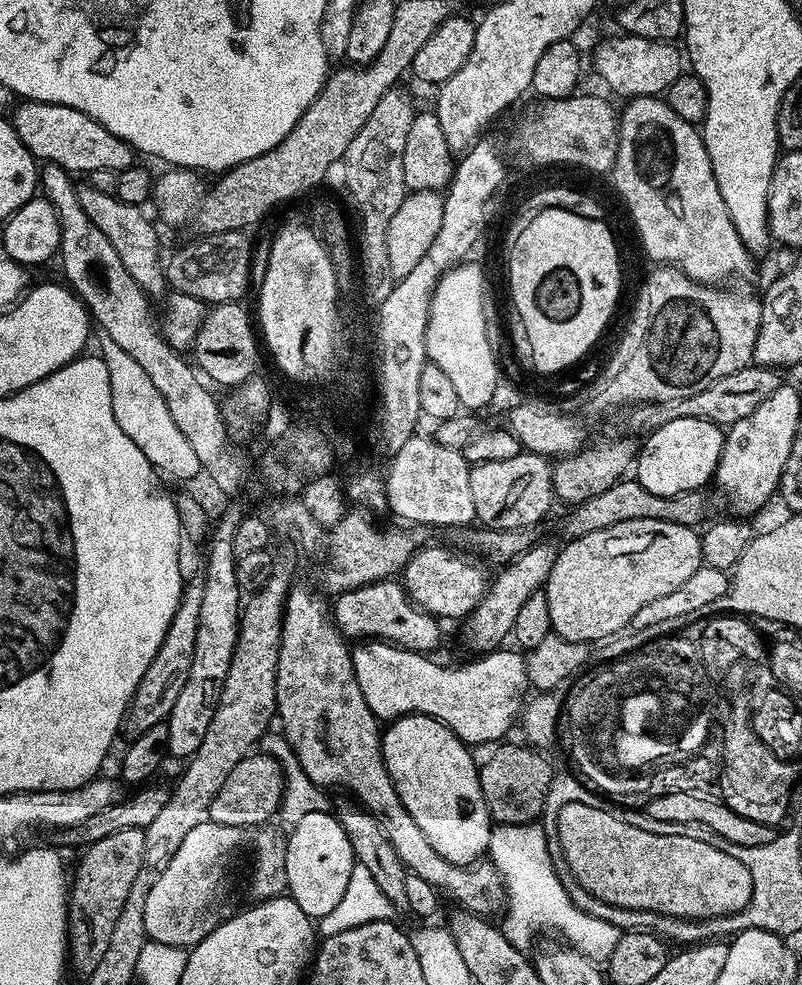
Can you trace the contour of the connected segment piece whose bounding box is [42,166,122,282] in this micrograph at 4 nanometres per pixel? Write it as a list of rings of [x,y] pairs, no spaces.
[[[48,166],[43,169],[42,192],[47,203],[55,209],[61,224],[62,243],[60,255],[62,254],[63,273],[67,277],[72,274],[80,276],[82,280],[88,282],[88,279],[92,276],[90,268],[88,268],[90,260],[102,268],[109,266],[109,264],[121,264],[122,262],[105,234],[89,220],[78,200],[77,187],[73,186],[72,182],[74,182],[73,177],[59,167]]]

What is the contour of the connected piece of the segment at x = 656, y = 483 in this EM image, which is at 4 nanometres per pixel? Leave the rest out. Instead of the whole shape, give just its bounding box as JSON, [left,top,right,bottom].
[634,419,725,502]

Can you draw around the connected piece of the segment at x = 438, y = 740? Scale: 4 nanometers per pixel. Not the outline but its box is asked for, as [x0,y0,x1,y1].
[382,716,481,812]

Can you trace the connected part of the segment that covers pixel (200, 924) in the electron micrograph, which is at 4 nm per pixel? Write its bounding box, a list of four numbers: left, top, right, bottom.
[148,823,242,948]

